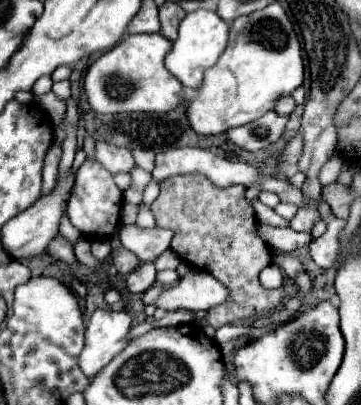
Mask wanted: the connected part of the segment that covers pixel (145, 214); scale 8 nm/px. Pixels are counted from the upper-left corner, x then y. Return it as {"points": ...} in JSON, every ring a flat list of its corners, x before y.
{"points":[[140,203,140,205,138,205,136,225,140,225,140,227,154,227,154,225,156,225,154,215,152,215,152,211,150,211,150,207,148,207,146,203]]}

